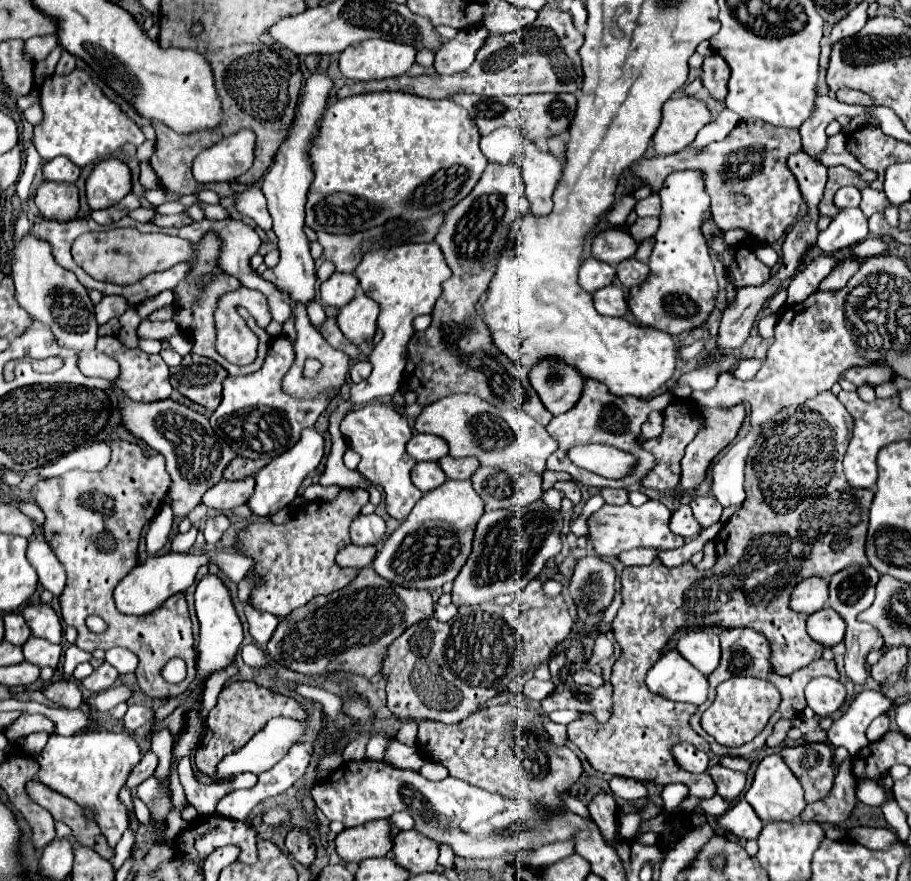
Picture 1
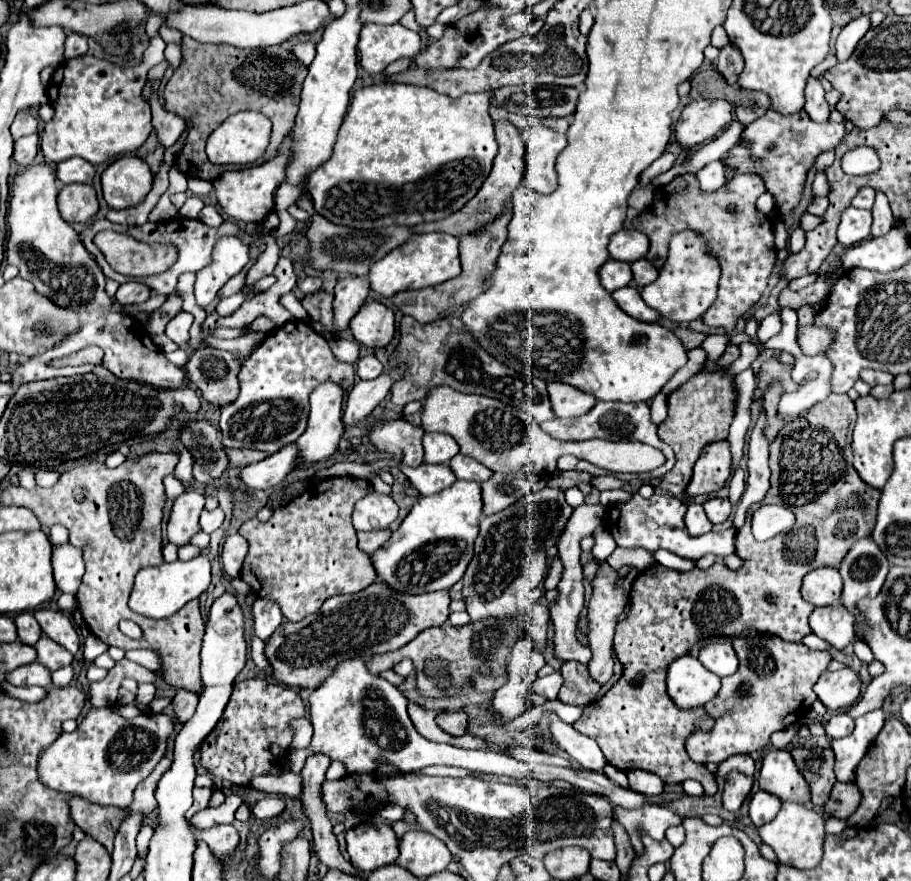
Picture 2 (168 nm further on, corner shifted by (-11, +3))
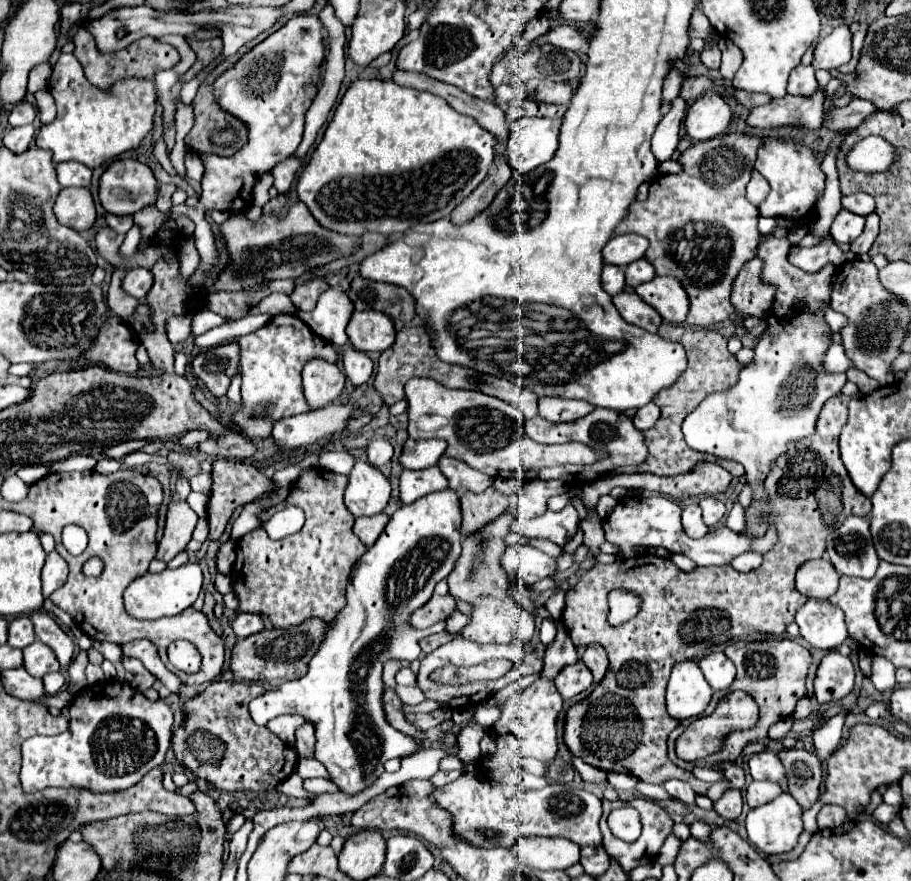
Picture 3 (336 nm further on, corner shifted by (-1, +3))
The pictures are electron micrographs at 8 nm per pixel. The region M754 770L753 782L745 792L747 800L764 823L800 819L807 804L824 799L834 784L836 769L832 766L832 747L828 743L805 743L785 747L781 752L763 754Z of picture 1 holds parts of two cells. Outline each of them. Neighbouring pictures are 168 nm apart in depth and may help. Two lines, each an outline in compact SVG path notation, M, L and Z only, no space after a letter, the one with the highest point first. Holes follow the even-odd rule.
M801 741L799 746L785 747L779 753L799 780L809 804L829 794L837 770L832 766L832 747L828 743Z
M780 753L763 754L762 760L754 770L753 782L750 788L745 792L744 800L747 800L755 813L764 823L770 821L785 821L800 819L803 809L807 807L808 802L804 798L804 791L797 778L791 772L789 766L785 764Z

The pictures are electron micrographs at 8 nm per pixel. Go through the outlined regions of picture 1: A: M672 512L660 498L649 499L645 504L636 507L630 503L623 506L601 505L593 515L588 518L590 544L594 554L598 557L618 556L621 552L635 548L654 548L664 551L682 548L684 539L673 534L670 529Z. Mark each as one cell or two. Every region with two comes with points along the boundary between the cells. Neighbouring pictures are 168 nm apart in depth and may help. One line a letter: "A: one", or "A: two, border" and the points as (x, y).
A: one

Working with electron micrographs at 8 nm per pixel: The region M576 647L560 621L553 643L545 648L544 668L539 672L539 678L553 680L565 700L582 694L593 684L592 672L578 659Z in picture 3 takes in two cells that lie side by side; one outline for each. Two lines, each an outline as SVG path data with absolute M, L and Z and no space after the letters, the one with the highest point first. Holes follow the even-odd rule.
M560 621L553 643L545 648L544 668L539 672L539 678L553 680L557 678L563 667L575 665L579 661L576 647L563 622Z
M579 660L575 665L563 667L557 678L553 679L553 683L558 693L566 700L589 689L593 684L593 675L586 664Z

